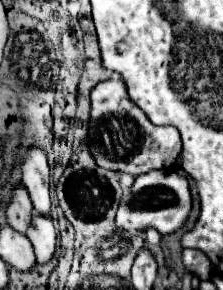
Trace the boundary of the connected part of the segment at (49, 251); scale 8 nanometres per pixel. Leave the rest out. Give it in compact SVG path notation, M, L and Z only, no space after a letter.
M33 212L33 224L27 232L27 238L35 248L37 264L47 264L53 258L57 248L57 230L51 218L45 218L39 212Z

